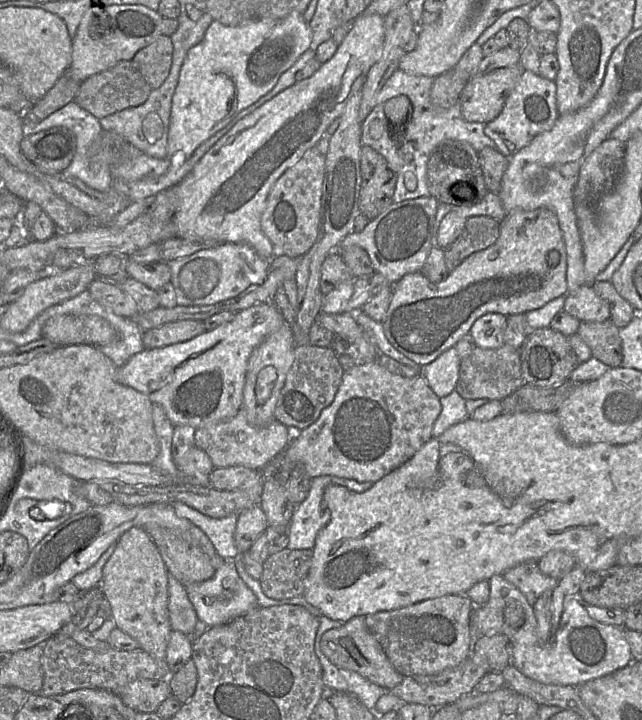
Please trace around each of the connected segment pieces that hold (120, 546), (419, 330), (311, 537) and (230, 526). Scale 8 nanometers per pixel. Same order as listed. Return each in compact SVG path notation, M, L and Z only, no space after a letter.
M143 527L125 531L103 567L101 590L116 627L138 641L140 648L159 662L166 661L172 631L168 610L168 569Z
M545 207L535 210L515 210L500 222L499 237L488 248L467 257L445 279L433 283L421 271L406 274L392 287L392 299L386 317L381 322L389 342L404 356L425 366L435 360L465 335L471 326L487 313L505 316L527 313L568 293L566 280L567 256L556 214Z
M318 476L311 479L306 498L295 507L287 527L289 549L313 549L317 534L330 521L331 513L323 497L329 485L339 485L362 493L372 487L372 482L357 482L336 476Z
M183 502L173 504L178 515L198 526L209 538L216 552L223 559L235 560L239 551L234 542L234 532L238 515L212 518Z

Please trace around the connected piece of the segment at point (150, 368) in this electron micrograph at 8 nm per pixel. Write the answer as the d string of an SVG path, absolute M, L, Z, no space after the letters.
M274 302L256 303L235 314L235 317L217 328L205 331L193 339L144 349L118 367L117 380L145 394L153 404L160 405L174 426L188 425L195 429L233 418L242 409L248 360L253 350L286 322Z

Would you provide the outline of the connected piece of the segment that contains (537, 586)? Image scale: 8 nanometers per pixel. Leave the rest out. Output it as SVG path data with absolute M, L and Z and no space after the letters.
M537 562L521 563L503 573L504 578L515 585L532 606L545 591L553 590L558 583L557 579L542 573Z

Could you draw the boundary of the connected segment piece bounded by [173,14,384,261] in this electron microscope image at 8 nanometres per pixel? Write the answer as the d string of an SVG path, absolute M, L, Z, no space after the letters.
M360 14L335 54L309 78L298 81L237 122L195 164L191 172L173 189L179 199L173 220L177 238L216 243L246 243L269 261L276 251L261 228L261 217L269 193L277 179L294 165L322 137L329 125L342 114L350 97L362 90L366 75L380 58L384 42L384 16Z

